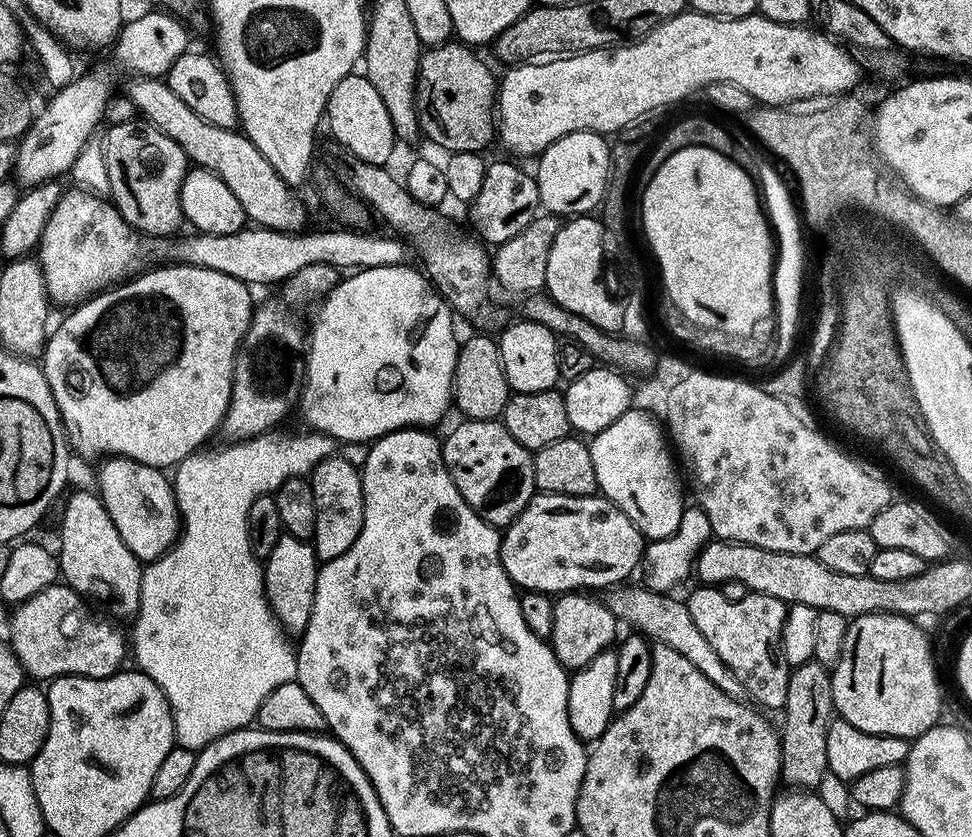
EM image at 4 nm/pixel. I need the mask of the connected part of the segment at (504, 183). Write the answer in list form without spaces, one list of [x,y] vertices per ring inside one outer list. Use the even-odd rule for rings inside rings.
[[[508,160],[491,161],[486,170],[486,178],[482,178],[482,190],[467,205],[468,220],[485,245],[497,246],[515,238],[522,230],[534,222],[541,211],[538,182],[531,171],[523,172],[516,164]]]

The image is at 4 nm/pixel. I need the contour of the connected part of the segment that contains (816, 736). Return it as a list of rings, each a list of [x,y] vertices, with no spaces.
[[[816,659],[800,664],[788,673],[786,702],[782,709],[784,728],[780,732],[780,774],[783,783],[796,790],[819,789],[822,778],[829,775],[826,762],[826,734],[834,719],[832,677]]]

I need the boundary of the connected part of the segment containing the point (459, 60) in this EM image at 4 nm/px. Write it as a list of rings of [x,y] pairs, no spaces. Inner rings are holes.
[[[449,42],[429,47],[420,57],[420,76],[416,79],[416,109],[420,111],[420,131],[425,137],[429,136],[440,148],[445,148],[445,153],[453,152],[478,152],[483,153],[484,147],[496,138],[496,122],[494,119],[494,109],[498,95],[498,80],[493,76],[490,69],[475,56],[473,49],[463,42]]]

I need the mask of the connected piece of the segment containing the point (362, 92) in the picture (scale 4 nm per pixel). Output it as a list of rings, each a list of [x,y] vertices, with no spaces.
[[[353,74],[342,78],[338,86],[328,95],[326,128],[332,131],[331,139],[347,152],[353,152],[368,164],[387,165],[392,151],[398,147],[396,131],[390,122],[390,114],[382,102],[378,90],[368,80],[367,75]]]

